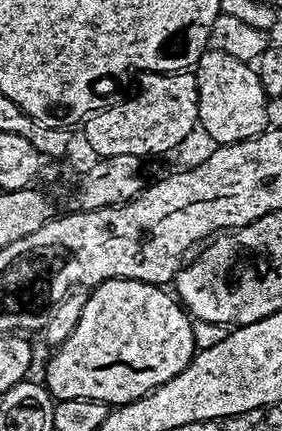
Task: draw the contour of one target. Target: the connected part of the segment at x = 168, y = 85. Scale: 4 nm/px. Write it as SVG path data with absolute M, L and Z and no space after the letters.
M193 72L159 73L149 78L146 90L139 97L130 97L111 109L102 109L98 114L87 116L86 141L90 149L99 158L115 157L116 155L132 155L149 159L153 153L166 153L174 149L198 125L198 79Z

